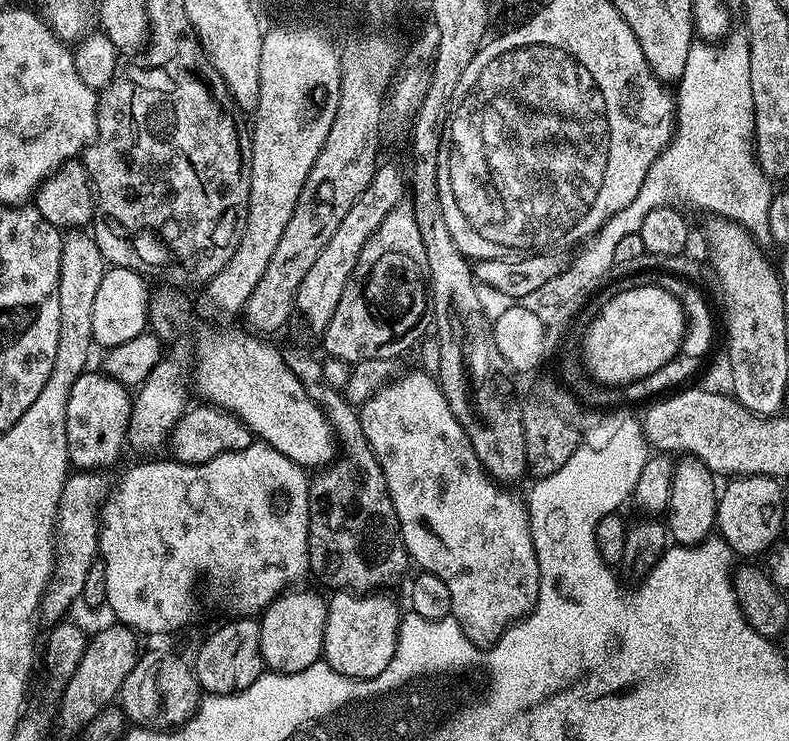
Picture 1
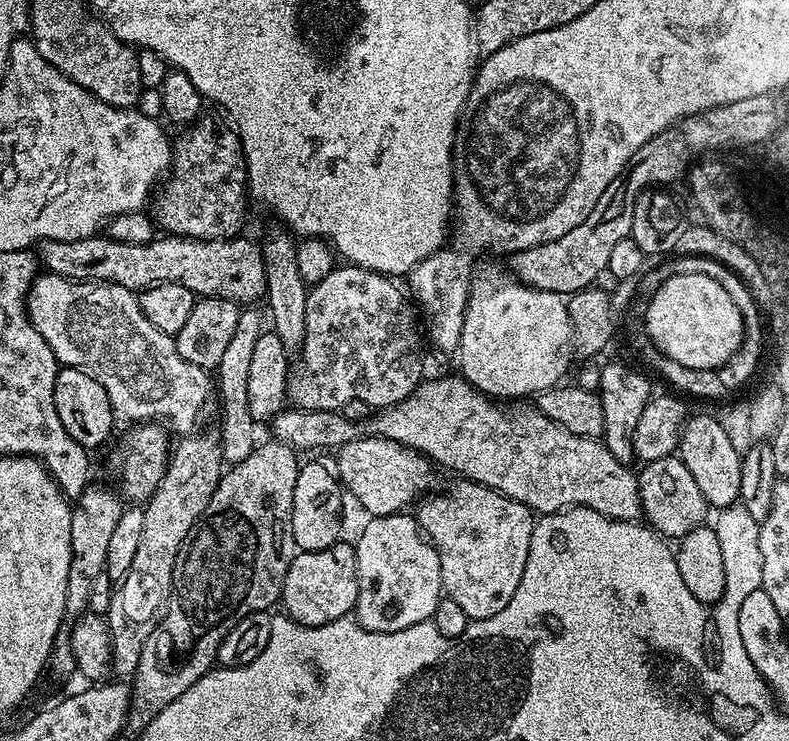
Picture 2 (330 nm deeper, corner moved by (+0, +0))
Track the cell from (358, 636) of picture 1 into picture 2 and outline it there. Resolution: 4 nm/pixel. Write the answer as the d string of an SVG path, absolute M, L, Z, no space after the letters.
M408 514L374 516L354 540L356 569L360 575L360 589L354 609L354 619L371 632L397 632L415 624L431 621L438 602L442 599L444 587L436 547L425 538L415 519Z

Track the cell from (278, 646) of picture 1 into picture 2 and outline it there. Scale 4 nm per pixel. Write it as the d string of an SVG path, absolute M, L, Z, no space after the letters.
M337 542L326 549L314 550L313 552L297 551L296 557L290 562L290 570L286 570L286 578L284 579L284 588L280 592L280 600L284 604L283 611L302 626L322 626L326 622L334 622L335 620L345 619L355 609L356 599L358 598L358 590L360 589L360 575L356 569L356 549L351 543Z

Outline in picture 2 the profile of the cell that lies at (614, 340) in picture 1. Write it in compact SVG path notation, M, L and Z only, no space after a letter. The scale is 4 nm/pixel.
M678 274L662 283L646 312L645 326L659 352L691 368L721 368L739 350L744 338L738 306L706 274Z

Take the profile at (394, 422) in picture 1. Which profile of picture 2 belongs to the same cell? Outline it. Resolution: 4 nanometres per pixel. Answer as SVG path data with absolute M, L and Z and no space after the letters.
M463 478L455 482L457 484L441 496L429 495L415 509L417 512L414 512L414 519L421 533L436 547L444 587L443 595L458 602L458 606L466 610L469 621L488 620L498 614L498 610L506 607L510 598L514 598L514 590L518 590L518 582L522 582L522 570L526 570L526 558L530 554L534 513L522 502L504 496L493 488Z

